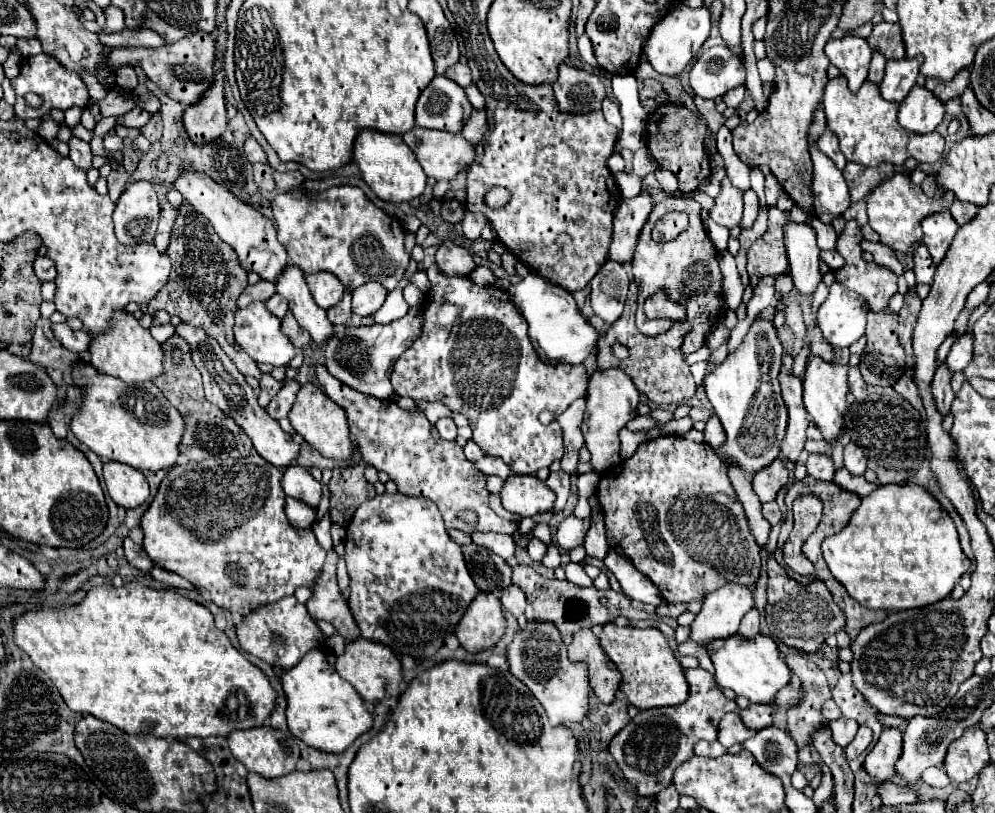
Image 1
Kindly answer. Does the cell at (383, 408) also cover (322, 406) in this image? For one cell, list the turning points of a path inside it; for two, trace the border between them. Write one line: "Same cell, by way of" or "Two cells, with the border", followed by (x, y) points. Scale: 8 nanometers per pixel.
Two cells, with the border (317, 383), (326, 393), (327, 397), (330, 397), (345, 410), (350, 438), (353, 439), (355, 446)

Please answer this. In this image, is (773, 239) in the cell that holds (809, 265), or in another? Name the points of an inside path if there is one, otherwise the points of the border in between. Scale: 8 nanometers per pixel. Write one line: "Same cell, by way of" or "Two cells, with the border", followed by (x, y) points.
Two cells, with the border (788, 270), (789, 264), (788, 257), (786, 256), (784, 238), (785, 225), (788, 225), (790, 223), (808, 223)

